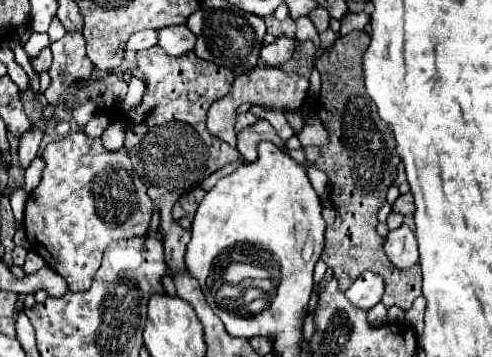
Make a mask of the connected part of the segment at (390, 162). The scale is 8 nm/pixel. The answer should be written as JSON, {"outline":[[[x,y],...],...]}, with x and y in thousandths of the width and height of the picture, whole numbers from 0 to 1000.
{"outline":[[[713,87],[689,104],[673,148],[640,176],[652,204],[652,317],[648,333],[669,367],[669,401],[657,412],[624,412],[624,457],[648,468],[673,513],[669,557],[681,585],[681,625],[661,641],[661,697],[652,725],[677,754],[689,782],[689,810],[701,815],[736,759],[754,756],[783,782],[778,854],[815,860],[827,871],[856,826],[856,742],[811,759],[791,737],[778,703],[778,669],[762,647],[766,591],[783,569],[791,524],[807,501],[807,462],[815,457],[803,423],[803,389],[787,345],[766,322],[762,289],[750,277],[738,238],[734,154],[750,132],[750,98],[742,87]]]}

